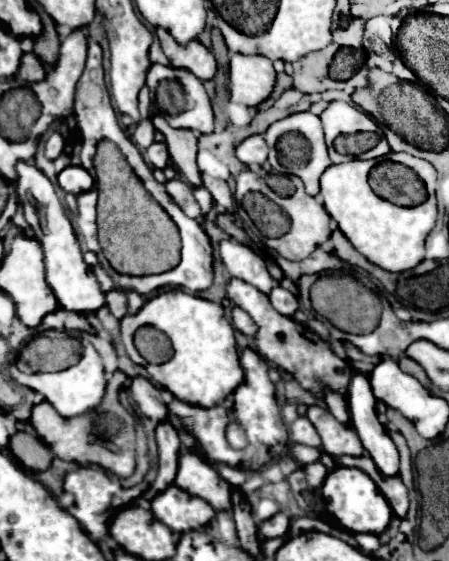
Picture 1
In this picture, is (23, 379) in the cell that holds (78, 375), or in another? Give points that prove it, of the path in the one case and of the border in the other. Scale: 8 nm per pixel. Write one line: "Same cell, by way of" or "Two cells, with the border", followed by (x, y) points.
Same cell, by way of (53, 384)

